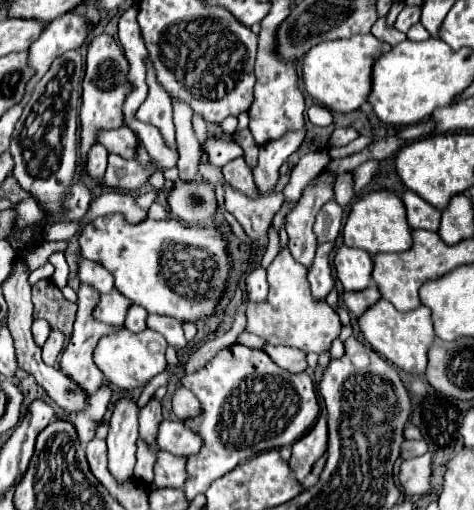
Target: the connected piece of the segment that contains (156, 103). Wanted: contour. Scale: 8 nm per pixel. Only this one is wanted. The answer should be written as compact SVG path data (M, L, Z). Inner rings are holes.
M145 56L145 66L147 66L147 86L149 86L149 94L147 100L141 104L137 118L141 122L147 122L151 126L155 126L165 144L173 150L177 150L177 142L175 142L175 130L173 130L173 122L171 122L171 98L165 92L165 88L157 82L155 76L155 68L149 56Z

